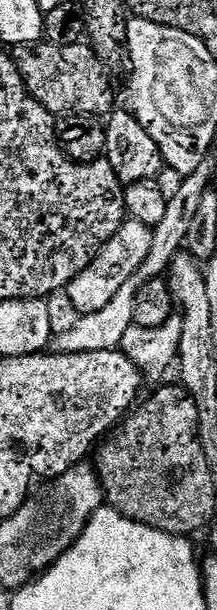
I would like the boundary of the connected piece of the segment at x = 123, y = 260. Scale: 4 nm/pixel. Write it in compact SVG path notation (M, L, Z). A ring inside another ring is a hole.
M128 218L118 233L100 249L99 256L65 288L65 294L74 308L78 309L80 316L97 313L97 309L105 309L105 305L113 301L117 289L121 289L121 285L125 285L125 281L129 281L129 277L133 277L133 273L141 269L153 245L151 232L152 228L141 225L141 221Z

